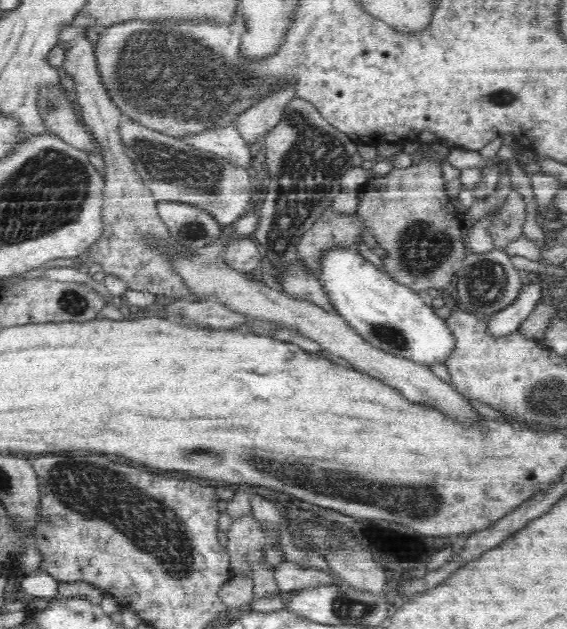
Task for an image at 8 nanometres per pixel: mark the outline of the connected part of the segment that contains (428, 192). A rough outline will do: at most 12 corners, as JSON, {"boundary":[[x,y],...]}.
{"boundary":[[435,139],[373,177],[357,213],[385,272],[420,294],[468,255]]}

